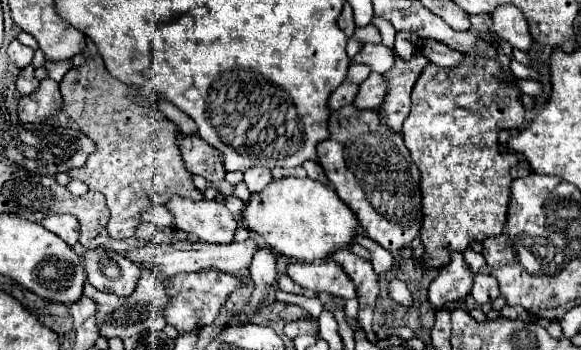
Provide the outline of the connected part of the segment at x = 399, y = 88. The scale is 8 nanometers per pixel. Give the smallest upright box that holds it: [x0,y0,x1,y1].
[381,51,429,131]

